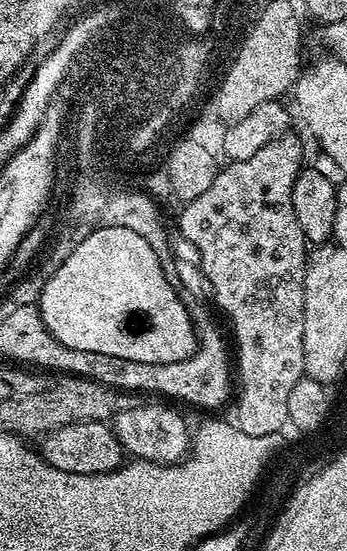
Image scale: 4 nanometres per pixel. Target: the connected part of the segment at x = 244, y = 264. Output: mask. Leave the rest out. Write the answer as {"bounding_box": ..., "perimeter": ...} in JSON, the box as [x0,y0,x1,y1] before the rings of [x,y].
{"bounding_box":[177,132,309,436],"perimeter":[[[284,132],[265,148],[253,152],[249,160],[228,161],[209,189],[197,200],[186,203],[179,214],[177,227],[190,243],[197,246],[200,264],[212,285],[213,302],[223,309],[231,321],[235,342],[239,345],[237,358],[237,425],[249,436],[269,436],[288,425],[289,392],[297,380],[305,377],[305,308],[303,285],[309,257],[309,243],[302,234],[297,215],[293,212],[293,184],[305,166],[303,142],[292,132]]]}

